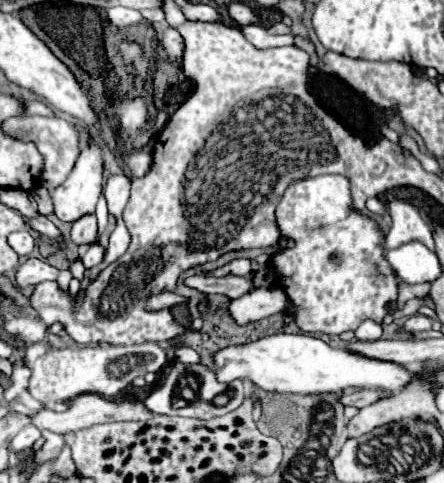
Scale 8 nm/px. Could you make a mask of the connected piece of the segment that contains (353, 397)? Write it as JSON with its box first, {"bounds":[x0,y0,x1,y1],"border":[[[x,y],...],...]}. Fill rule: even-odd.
{"bounds":[340,391,390,407],"border":[[[350,391],[350,393],[344,393],[344,395],[340,395],[340,405],[344,405],[344,407],[348,407],[348,405],[352,405],[352,407],[366,407],[366,405],[370,405],[370,403],[374,403],[376,399],[380,399],[380,397],[386,397],[386,395],[390,395],[390,393],[386,393],[386,391]]]}

